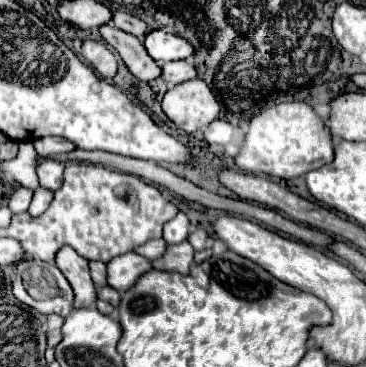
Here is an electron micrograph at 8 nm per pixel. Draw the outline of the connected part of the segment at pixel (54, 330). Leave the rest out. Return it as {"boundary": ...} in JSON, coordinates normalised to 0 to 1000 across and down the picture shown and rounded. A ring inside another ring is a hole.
{"boundary":[[[150,856],[128,861],[128,937],[139,948],[150,948],[172,926],[172,916],[167,916],[172,877],[178,877],[178,866],[167,866],[167,861],[150,861]]]}

